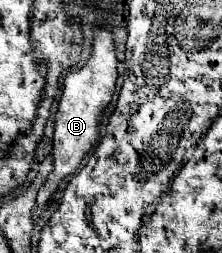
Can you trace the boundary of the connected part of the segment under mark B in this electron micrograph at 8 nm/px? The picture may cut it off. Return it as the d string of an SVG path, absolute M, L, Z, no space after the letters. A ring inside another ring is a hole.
M97 30L93 40L93 54L87 60L87 64L79 70L71 70L65 76L61 98L57 104L55 114L55 134L53 134L53 172L47 176L47 180L41 184L37 194L37 208L49 202L51 194L59 188L61 180L77 170L87 150L91 150L97 144L99 138L99 116L111 102L113 90L117 80L117 56L111 32Z

